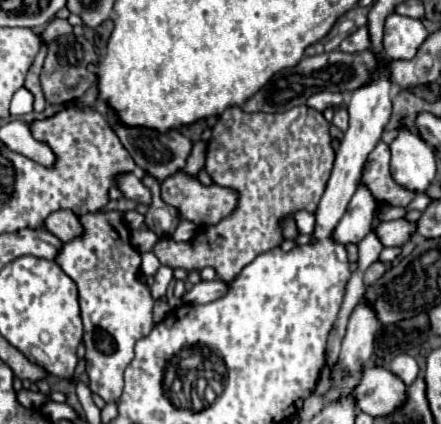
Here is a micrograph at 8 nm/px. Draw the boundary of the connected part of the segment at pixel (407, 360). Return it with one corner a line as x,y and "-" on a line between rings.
398,354
390,364
390,372
394,372
406,386
410,386
418,376
418,364
412,356

